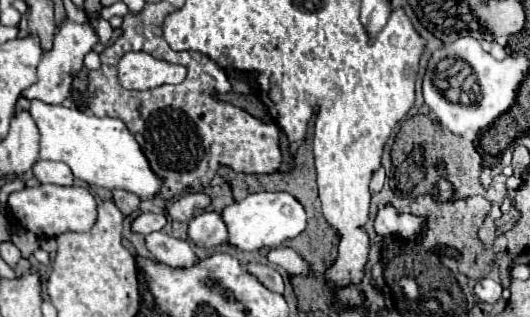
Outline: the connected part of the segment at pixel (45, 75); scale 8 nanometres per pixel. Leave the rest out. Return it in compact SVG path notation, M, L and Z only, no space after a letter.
M63 20L63 24L59 26L55 40L53 40L53 48L47 50L37 66L37 84L25 88L21 92L21 98L27 100L41 100L45 104L61 104L65 98L69 98L71 92L71 84L73 78L81 72L83 68L83 58L85 54L99 42L97 32L93 30L91 24L75 24L69 20Z

